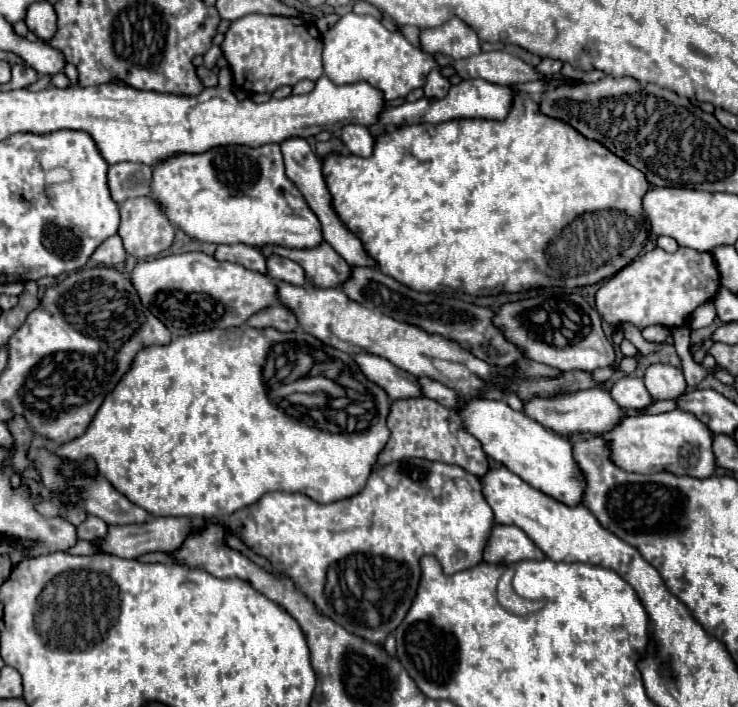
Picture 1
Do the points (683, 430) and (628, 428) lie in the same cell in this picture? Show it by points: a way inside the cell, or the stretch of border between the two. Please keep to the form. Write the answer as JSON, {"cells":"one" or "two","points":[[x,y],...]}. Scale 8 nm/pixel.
{"cells":"one","points":[[654,422]]}

